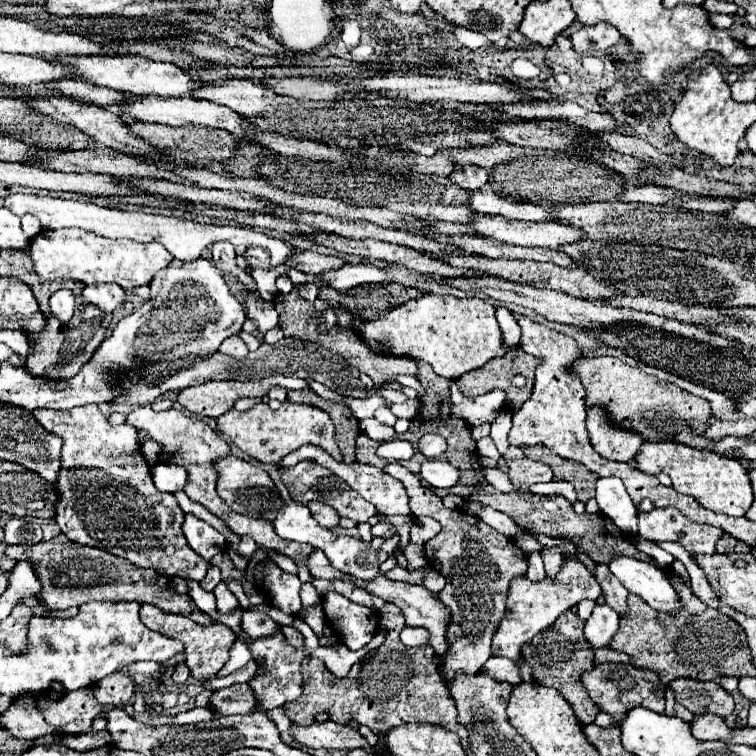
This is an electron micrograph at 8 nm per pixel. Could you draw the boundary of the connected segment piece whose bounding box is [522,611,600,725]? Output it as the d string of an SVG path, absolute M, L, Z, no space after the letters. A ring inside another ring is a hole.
M574 611L562 613L562 617L558 617L558 621L552 627L544 629L544 633L538 633L530 643L524 645L522 657L532 667L534 679L540 685L556 687L560 691L560 695L572 705L578 721L586 725L586 723L592 723L596 719L600 709L588 697L588 691L584 689L582 681L580 681L582 673L594 669L594 649L584 639L582 627L584 627L584 621Z

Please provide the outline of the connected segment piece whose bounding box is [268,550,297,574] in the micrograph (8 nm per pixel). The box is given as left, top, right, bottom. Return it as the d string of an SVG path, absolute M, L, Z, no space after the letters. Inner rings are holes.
M269 550L268 555L277 564L277 566L291 574L297 574L297 565L290 557L279 554L274 550Z

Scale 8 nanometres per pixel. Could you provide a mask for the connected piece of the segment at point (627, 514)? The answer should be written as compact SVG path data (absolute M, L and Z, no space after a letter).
M616 477L598 479L596 481L596 501L600 505L600 511L604 515L608 515L616 525L620 525L618 529L638 535L636 533L636 523L638 523L636 515L638 513L620 479L616 479Z

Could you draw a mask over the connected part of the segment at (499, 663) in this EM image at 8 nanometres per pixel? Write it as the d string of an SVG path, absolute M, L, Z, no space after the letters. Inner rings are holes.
M490 657L480 671L494 677L494 679L498 679L498 681L508 681L510 685L522 683L520 669L516 667L516 663L508 661L506 657Z

